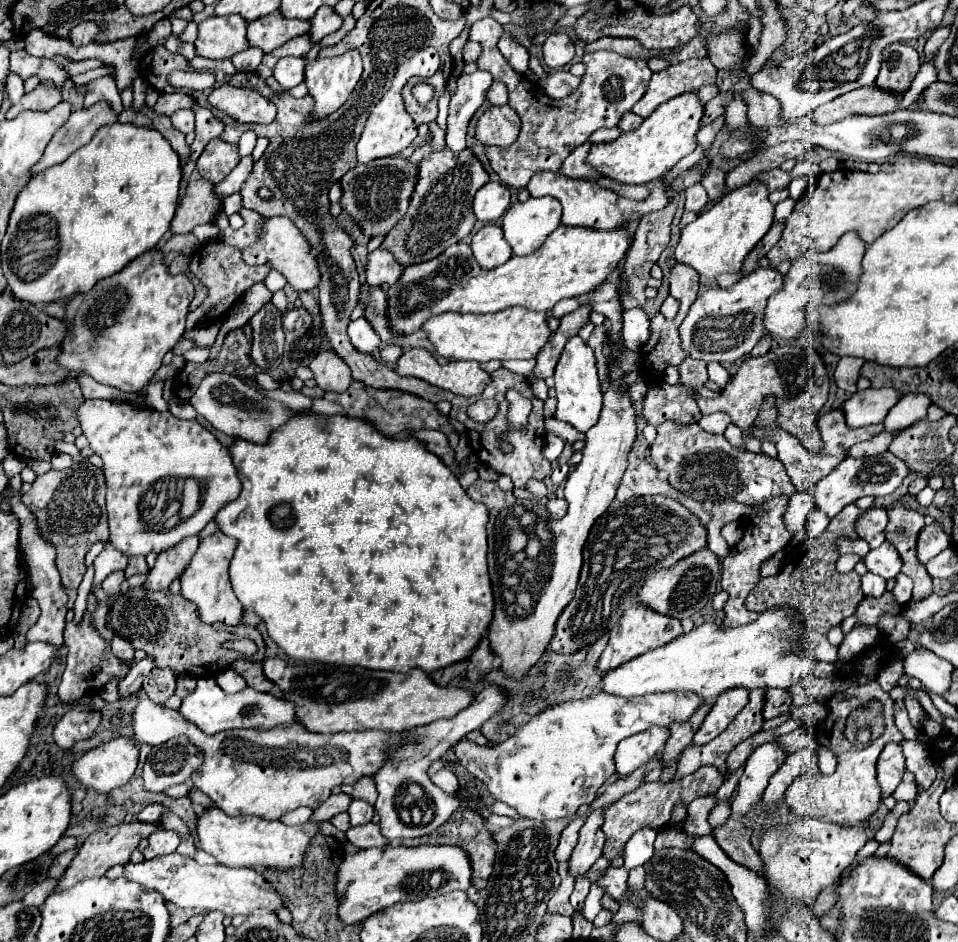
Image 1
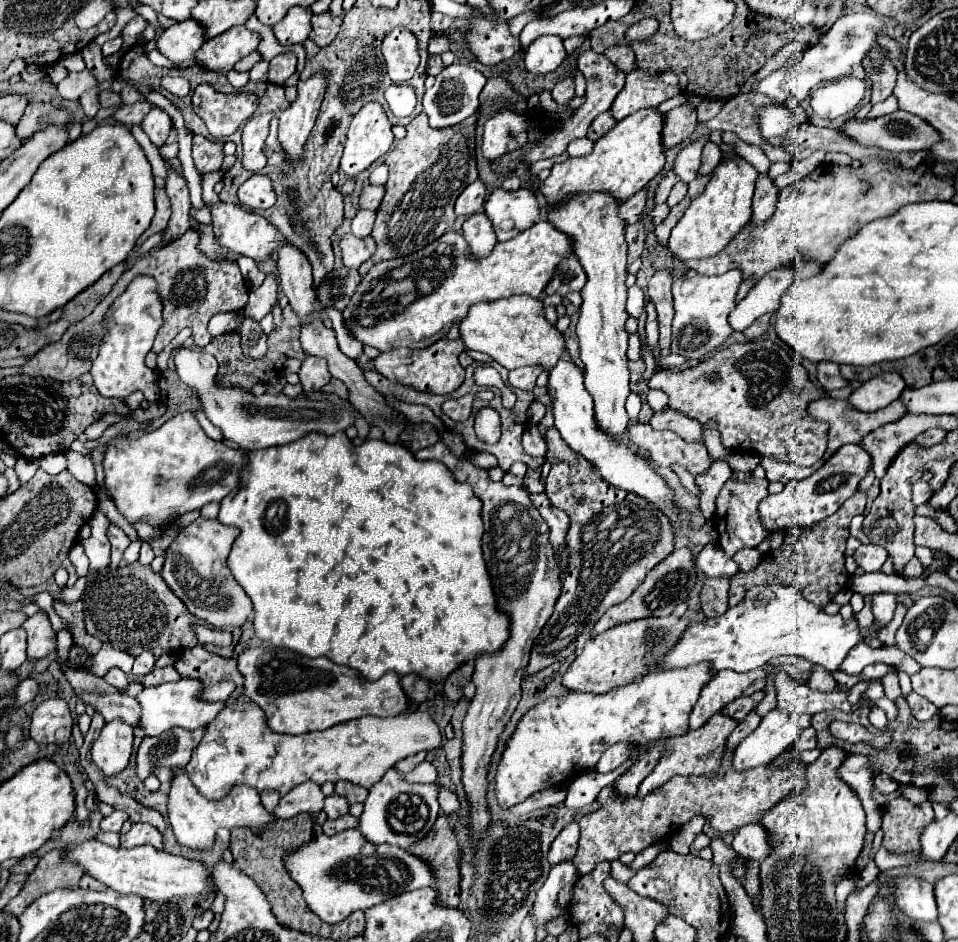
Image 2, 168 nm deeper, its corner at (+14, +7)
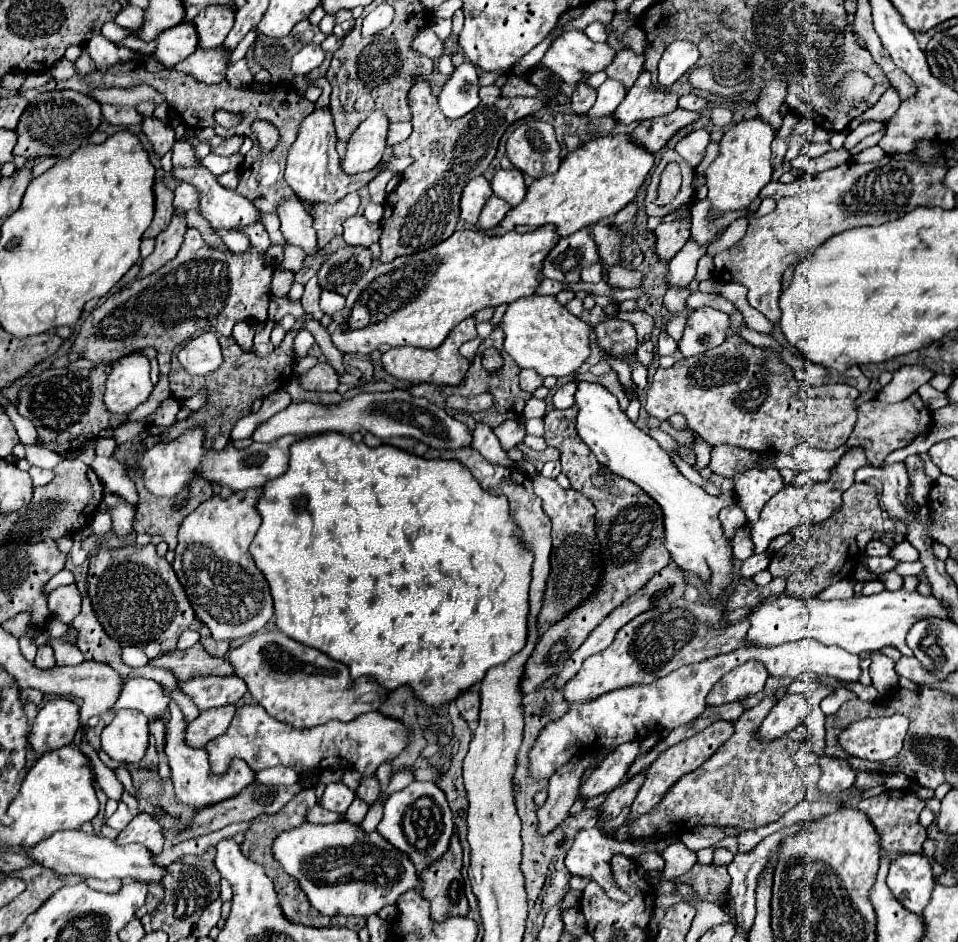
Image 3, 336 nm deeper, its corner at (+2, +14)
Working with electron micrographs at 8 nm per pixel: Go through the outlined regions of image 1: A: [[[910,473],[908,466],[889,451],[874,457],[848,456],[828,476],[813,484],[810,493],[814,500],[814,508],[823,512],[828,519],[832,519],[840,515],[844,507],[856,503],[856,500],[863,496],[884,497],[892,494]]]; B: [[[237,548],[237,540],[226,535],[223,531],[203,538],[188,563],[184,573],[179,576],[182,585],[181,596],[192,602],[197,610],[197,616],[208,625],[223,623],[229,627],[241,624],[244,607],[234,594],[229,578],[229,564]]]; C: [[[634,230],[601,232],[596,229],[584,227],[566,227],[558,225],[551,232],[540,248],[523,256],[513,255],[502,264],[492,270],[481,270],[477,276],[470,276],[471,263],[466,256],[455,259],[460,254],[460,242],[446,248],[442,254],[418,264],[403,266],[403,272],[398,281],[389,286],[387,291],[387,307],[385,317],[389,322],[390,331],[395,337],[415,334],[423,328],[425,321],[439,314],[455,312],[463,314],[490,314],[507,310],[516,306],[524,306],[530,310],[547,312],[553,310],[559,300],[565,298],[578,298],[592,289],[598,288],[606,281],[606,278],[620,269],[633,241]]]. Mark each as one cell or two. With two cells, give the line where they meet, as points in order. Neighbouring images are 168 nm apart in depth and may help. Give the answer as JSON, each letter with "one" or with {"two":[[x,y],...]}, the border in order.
{"A":"one","B":"one","C":"one"}

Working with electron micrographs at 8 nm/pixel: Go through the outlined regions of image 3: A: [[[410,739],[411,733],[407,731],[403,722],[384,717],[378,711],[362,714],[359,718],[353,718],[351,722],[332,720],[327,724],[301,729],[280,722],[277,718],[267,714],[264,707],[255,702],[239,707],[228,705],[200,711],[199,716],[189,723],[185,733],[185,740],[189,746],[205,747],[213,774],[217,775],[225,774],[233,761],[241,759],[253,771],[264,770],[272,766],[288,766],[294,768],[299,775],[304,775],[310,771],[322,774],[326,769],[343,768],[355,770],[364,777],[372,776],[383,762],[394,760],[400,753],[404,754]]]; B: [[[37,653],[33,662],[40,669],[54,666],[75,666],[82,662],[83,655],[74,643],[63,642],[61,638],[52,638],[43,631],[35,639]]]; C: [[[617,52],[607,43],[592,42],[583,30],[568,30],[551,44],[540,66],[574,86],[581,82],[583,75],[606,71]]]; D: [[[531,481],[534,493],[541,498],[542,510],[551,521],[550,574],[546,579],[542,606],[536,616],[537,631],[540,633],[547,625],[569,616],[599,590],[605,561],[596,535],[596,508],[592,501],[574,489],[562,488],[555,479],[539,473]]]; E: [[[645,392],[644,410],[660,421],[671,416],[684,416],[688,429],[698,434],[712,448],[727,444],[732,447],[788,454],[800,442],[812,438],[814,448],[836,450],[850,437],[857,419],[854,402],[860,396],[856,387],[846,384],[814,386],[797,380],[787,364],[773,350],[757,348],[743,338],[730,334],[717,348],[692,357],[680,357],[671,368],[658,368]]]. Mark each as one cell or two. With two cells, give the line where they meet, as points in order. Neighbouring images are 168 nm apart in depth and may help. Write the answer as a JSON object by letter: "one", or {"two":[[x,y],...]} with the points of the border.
{"A":{"two":[[236,706],[227,729],[213,737],[204,746]]},"B":{"two":[[37,648],[42,644],[48,644],[52,648],[53,658],[57,665]]},"C":"one","D":"one","E":"one"}

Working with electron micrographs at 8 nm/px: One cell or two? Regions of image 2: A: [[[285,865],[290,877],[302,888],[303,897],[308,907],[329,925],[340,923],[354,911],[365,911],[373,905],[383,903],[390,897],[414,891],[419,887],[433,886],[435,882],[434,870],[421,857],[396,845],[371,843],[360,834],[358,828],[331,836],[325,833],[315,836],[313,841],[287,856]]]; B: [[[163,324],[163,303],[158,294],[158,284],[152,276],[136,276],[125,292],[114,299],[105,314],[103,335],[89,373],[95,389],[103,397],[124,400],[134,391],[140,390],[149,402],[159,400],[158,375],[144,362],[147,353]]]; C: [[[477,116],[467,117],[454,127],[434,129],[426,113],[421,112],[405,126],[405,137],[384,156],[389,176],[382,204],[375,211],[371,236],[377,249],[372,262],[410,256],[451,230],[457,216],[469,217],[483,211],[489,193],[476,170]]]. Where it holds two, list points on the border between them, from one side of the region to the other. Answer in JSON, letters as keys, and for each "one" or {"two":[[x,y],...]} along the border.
{"A":"one","B":"one","C":{"two":[[477,179],[471,182],[455,199],[454,214],[456,216]]}}

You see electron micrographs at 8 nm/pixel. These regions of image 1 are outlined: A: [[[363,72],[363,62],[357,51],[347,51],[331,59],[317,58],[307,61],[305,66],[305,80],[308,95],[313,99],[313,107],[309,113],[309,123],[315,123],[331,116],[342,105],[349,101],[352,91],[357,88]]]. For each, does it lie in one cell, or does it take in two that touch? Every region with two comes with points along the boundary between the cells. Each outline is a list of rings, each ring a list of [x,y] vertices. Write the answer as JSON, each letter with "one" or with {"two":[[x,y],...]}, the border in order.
{"A":"one"}

